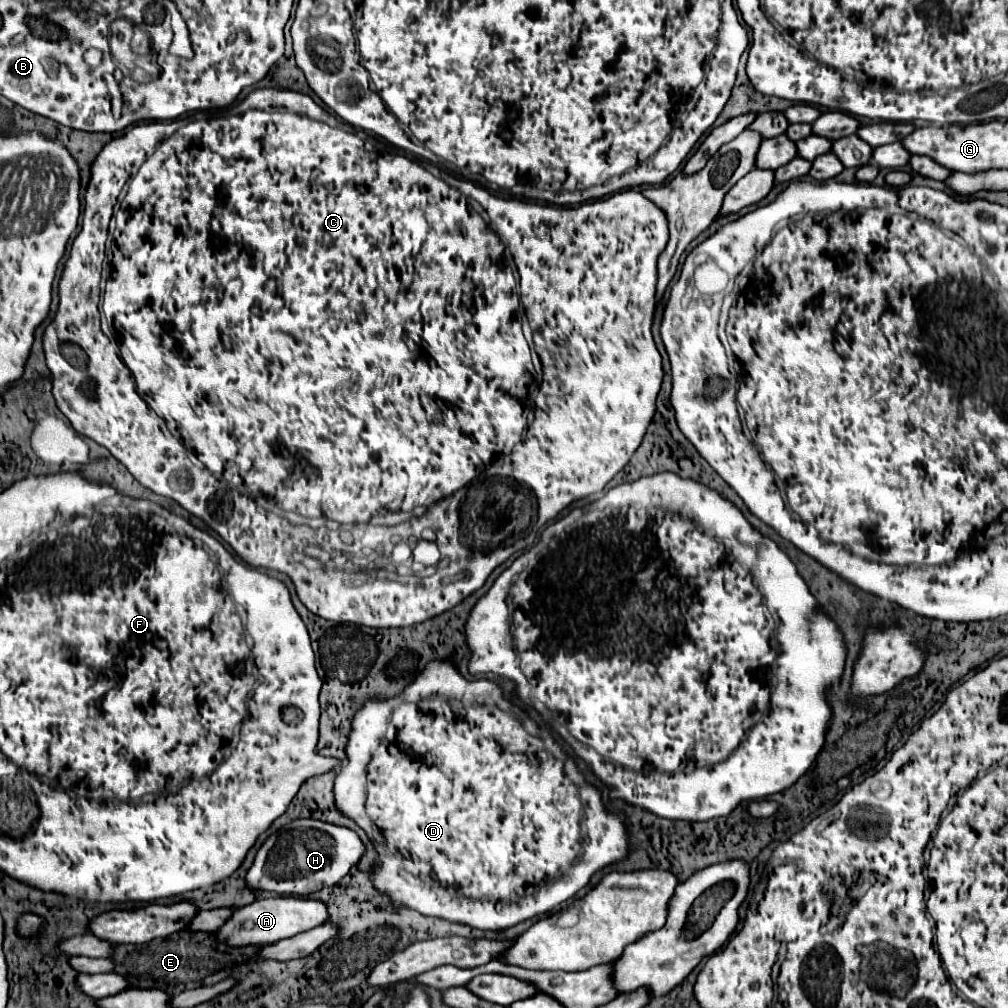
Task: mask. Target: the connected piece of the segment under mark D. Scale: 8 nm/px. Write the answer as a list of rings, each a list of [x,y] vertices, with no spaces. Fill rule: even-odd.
[[[434,660],[434,662],[430,662],[430,664],[426,666],[426,670],[424,670],[416,680],[414,680],[414,684],[410,684],[410,686],[404,690],[404,694],[402,694],[400,698],[394,698],[394,700],[382,700],[382,702],[376,702],[376,700],[372,700],[372,698],[370,698],[370,700],[362,706],[362,710],[356,714],[356,718],[354,718],[354,728],[352,728],[352,732],[350,732],[350,742],[348,742],[348,746],[346,746],[348,760],[346,760],[346,764],[340,768],[340,772],[338,772],[338,776],[336,776],[336,782],[334,782],[334,788],[336,788],[336,806],[342,810],[342,814],[346,814],[346,816],[350,816],[352,820],[356,820],[356,822],[358,822],[358,824],[360,824],[360,826],[370,834],[370,836],[373,837],[373,835],[376,834],[376,840],[374,840],[374,842],[380,842],[380,838],[382,838],[382,842],[384,842],[390,850],[392,850],[392,848],[396,848],[400,854],[410,854],[410,858],[412,858],[412,862],[414,862],[414,864],[404,866],[404,860],[400,860],[400,856],[396,856],[396,852],[388,852],[388,848],[384,848],[384,844],[378,844],[380,860],[378,860],[378,868],[372,872],[372,882],[374,882],[374,886],[376,886],[376,888],[380,888],[380,892],[386,892],[386,894],[392,898],[392,902],[394,902],[394,904],[398,904],[398,906],[406,906],[406,908],[412,908],[412,910],[418,910],[418,912],[422,912],[422,914],[426,914],[426,916],[440,916],[440,918],[446,918],[446,920],[450,920],[450,922],[454,922],[454,920],[456,920],[456,922],[462,922],[462,924],[468,924],[468,926],[474,926],[474,928],[480,928],[480,930],[510,928],[510,926],[514,926],[514,924],[518,924],[518,922],[522,922],[522,920],[526,920],[526,918],[532,918],[532,916],[536,916],[536,914],[542,914],[542,912],[552,910],[552,908],[556,908],[558,904],[566,902],[566,900],[568,900],[568,898],[572,898],[580,888],[584,888],[584,886],[588,884],[590,876],[592,876],[596,870],[600,870],[600,868],[608,866],[610,862],[618,862],[618,860],[622,860],[622,858],[628,854],[628,836],[626,836],[624,818],[622,818],[620,814],[608,814],[608,812],[602,808],[601,790],[587,783],[582,778],[583,776],[578,772],[574,762],[567,758],[564,766],[564,762],[562,762],[560,758],[556,758],[556,756],[550,752],[554,747],[560,748],[560,746],[554,741],[552,732],[550,732],[548,728],[540,728],[538,724],[535,723],[535,720],[530,717],[529,722],[524,720],[524,726],[522,726],[522,722],[520,722],[518,718],[512,718],[512,716],[510,716],[510,714],[517,717],[520,716],[522,719],[523,715],[523,711],[514,706],[511,700],[512,699],[507,699],[502,696],[502,690],[500,690],[498,686],[494,686],[492,682],[488,682],[488,680],[466,682],[450,662],[438,662],[438,660]]]

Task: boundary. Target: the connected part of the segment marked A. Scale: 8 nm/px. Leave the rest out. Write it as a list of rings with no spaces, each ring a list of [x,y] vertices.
[[[280,896],[280,898],[266,898],[256,900],[244,908],[238,908],[234,916],[216,930],[218,940],[228,942],[230,946],[240,944],[272,944],[300,932],[306,932],[314,926],[320,926],[328,920],[328,906],[322,900],[302,898],[302,896]]]

